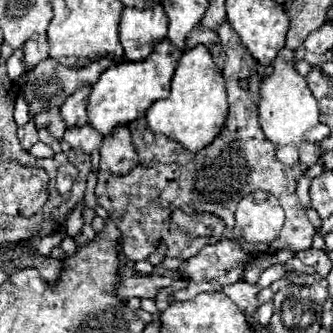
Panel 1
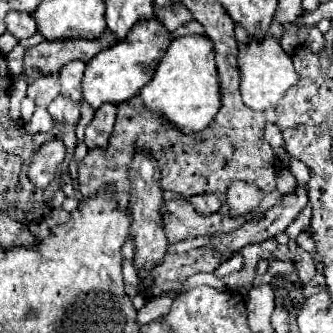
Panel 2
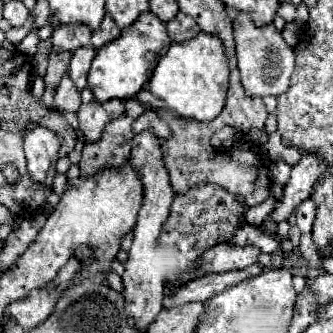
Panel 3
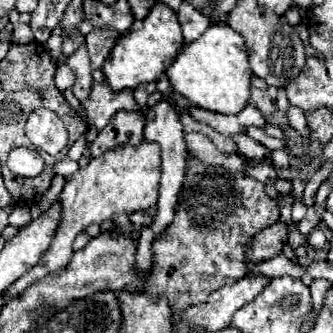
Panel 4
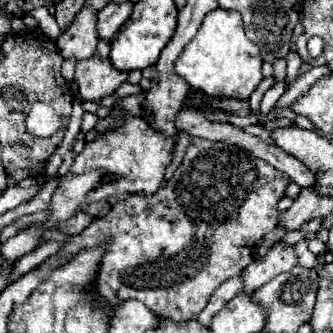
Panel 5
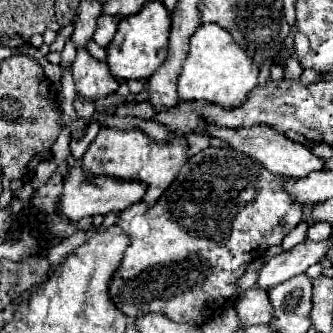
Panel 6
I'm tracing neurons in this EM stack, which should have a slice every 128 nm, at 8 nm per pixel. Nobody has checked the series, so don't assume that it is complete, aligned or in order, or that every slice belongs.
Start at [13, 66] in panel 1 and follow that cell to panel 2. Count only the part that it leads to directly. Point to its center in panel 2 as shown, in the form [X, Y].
[5, 44]

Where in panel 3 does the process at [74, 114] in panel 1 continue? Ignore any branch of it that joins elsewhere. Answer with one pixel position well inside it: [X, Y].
[81, 60]

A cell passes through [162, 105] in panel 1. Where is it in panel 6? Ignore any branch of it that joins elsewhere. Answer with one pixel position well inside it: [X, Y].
[218, 71]

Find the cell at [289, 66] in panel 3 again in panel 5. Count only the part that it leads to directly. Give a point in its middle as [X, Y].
[269, 20]

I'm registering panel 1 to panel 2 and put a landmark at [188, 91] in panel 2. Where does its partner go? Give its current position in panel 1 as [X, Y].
[202, 106]

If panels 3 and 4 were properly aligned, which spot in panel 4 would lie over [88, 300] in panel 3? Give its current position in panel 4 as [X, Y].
[97, 295]

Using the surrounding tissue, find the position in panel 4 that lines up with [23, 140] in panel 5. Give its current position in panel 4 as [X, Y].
[25, 150]

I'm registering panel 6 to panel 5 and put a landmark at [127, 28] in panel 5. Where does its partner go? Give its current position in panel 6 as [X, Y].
[119, 44]

